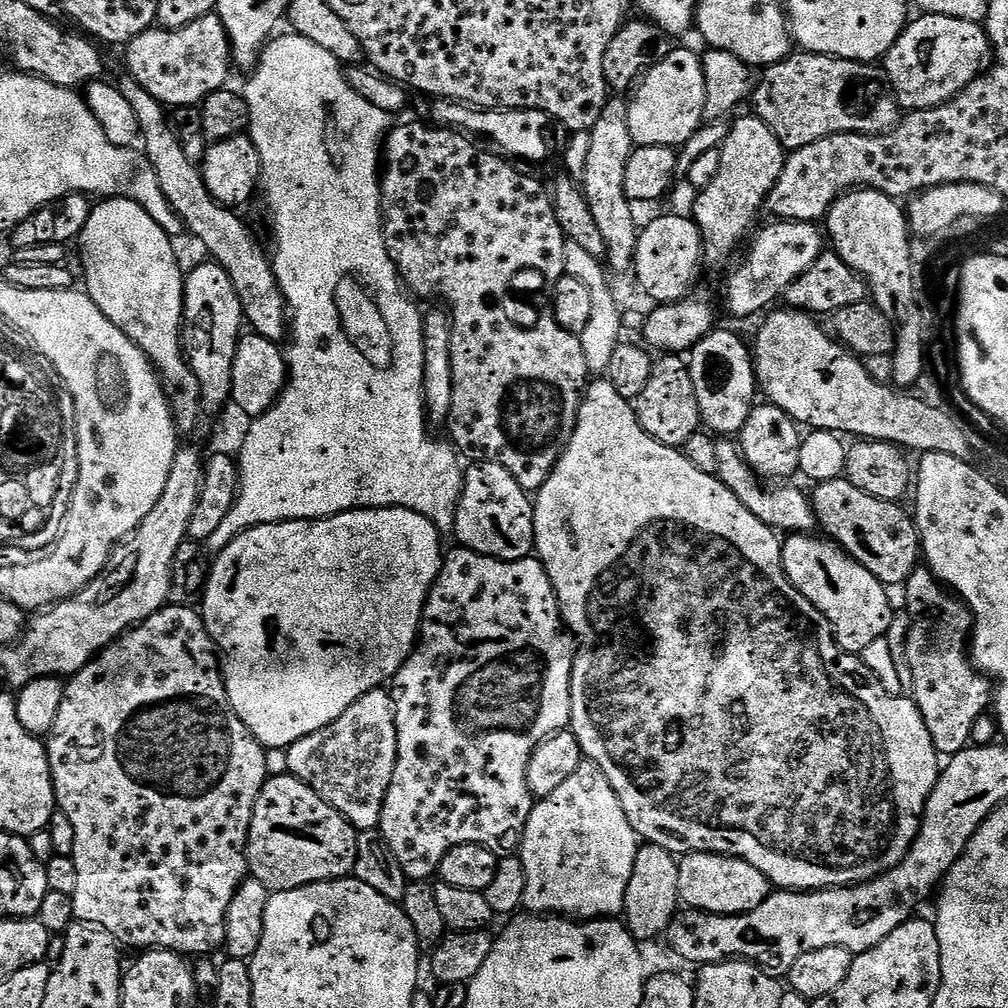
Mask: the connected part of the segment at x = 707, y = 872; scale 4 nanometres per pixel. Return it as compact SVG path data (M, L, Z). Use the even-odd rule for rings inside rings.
M689 852L680 860L678 870L678 886L680 887L680 899L689 909L697 912L709 912L719 916L741 916L754 911L762 906L764 899L770 895L770 885L767 878L750 862L739 860L733 856L719 856L713 852Z

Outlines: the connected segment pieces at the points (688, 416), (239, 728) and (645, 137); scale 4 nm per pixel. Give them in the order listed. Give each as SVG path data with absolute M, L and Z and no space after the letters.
M664 354L652 365L652 376L645 388L634 399L636 417L646 430L658 442L667 448L683 449L691 436L701 431L698 398L694 394L694 382L690 378L688 360L680 354Z
M165 606L165 607L162 607L162 608L159 608L159 609L158 609L158 610L157 610L157 612L155 612L155 613L154 613L154 614L153 614L153 615L152 615L152 616L151 616L151 617L150 617L150 618L146 618L146 619L145 619L145 620L144 620L144 621L142 621L142 623L140 623L140 624L137 624L137 625L136 625L136 627L135 627L135 628L133 628L133 629L132 629L132 631L130 631L130 632L125 632L125 633L124 633L124 635L123 635L123 636L121 636L121 637L120 637L120 639L118 639L118 640L115 640L115 642L113 642L113 644L112 644L112 645L111 645L111 646L109 646L109 647L108 647L108 648L105 648L105 649L104 649L104 651L103 651L103 652L101 652L101 653L100 653L100 655L98 655L98 656L95 656L95 657L94 657L94 658L93 658L93 660L92 660L92 661L91 661L91 662L90 662L90 663L89 663L89 664L87 664L87 665L86 665L86 667L84 667L84 669L83 669L83 670L82 670L82 671L81 671L81 672L77 672L77 673L76 673L76 675L75 675L75 676L73 676L73 677L71 677L71 679L69 679L69 680L68 680L68 681L67 681L67 683L65 683L65 685L64 685L64 697L63 697L63 698L62 698L62 706L58 706L58 718L54 718L54 726L53 726L53 727L52 727L52 731L51 731L51 732L49 732L49 733L48 733L48 735L47 735L47 737L46 737L46 747L47 747L47 750L48 750L48 761L49 761L49 762L50 762L50 770L51 770L51 771L52 771L52 781L53 781L53 782L54 782L54 794L55 794L55 795L56 795L56 807L57 807L57 809L59 809L59 811L62 811L62 812L64 812L64 813L65 813L65 814L66 814L66 817L68 817L68 818L70 818L70 823L71 823L71 825L72 825L72 826L74 826L74 846L73 846L73 852L72 852L72 854L71 854L71 857L72 857L72 861L73 861L73 862L74 862L74 866L78 866L78 887L76 887L76 888L75 888L75 889L74 889L74 894L73 894L73 895L72 895L72 896L71 896L71 898L72 898L72 915L73 915L73 917L75 917L75 919L76 919L76 920L77 920L77 921L79 921L79 923L82 923L82 924L93 924L93 925L94 925L94 926L98 926L98 927L99 927L99 928L104 928L104 929L105 929L105 930L107 930L107 931L108 931L108 932L109 932L109 933L110 933L110 934L114 934L114 938L115 938L115 939L116 939L116 942L117 942L117 944L119 944L119 945L121 945L121 946L123 946L123 947L124 947L124 948L125 948L125 949L128 949L128 948L140 948L140 949L136 949L136 950L159 950L159 951L161 951L161 952L179 952L179 953L180 953L180 955L181 955L181 956L183 956L183 957L185 957L185 958L193 958L193 957L192 957L192 956L204 956L204 957L200 957L200 958L208 958L208 955L210 955L210 954L211 954L211 952L216 952L216 951L217 951L217 952L218 952L218 953L219 953L219 952L220 952L220 951L221 951L221 949L223 949L223 947L224 947L224 939L225 939L225 938L226 938L226 920L227 920L227 914L228 914L228 911L229 911L229 910L230 910L230 904L231 904L231 903L232 903L232 902L234 902L234 896L235 896L235 894L236 894L236 892L237 892L237 891L238 891L238 890L239 890L239 889L240 889L240 884L241 884L241 882L242 882L242 881L243 881L243 880L244 880L244 879L245 879L245 878L246 878L246 877L247 877L247 876L248 876L248 875L249 875L249 871L248 871L248 835L249 835L249 834L250 834L250 822L251 822L251 821L252 821L252 815L253 815L253 814L254 814L254 806L255 806L255 805L256 805L256 803L257 803L257 802L258 802L258 794L259 794L259 793L260 793L260 791L261 791L261 790L262 790L262 786L263 786L263 785L264 785L264 784L265 784L265 782L267 782L267 780L268 780L268 777L269 777L269 775L268 775L268 772L267 772L267 758L266 758L266 756L265 756L265 751L266 751L266 749L265 749L265 747L264 747L264 745L262 745L262 744L259 744L259 743L258 743L258 741L256 741L256 739L255 739L255 738L253 738L253 736L252 736L252 732L251 732L251 730L249 730L249 729L248 729L248 727L247 727L247 726L246 726L246 725L244 725L244 723L243 723L243 722L242 722L242 721L240 721L240 719L239 719L239 718L238 718L238 714L237 714L237 713L236 713L236 712L235 712L235 711L234 711L234 710L233 710L233 709L232 709L232 707L231 707L231 706L230 706L230 698L229 698L229 697L228 697L228 691L227 691L227 690L226 690L226 686L225 686L225 685L224 685L224 673L223 673L223 671L222 671L222 660L221 660L221 657L220 657L220 656L219 656L219 655L218 655L218 649L217 649L217 647L216 647L216 643L215 643L215 642L214 642L214 641L213 641L213 640L212 640L212 635L211 635L211 634L209 634L209 633L208 633L208 631L207 631L207 630L206 630L206 626L205 626L205 625L204 625L204 617L203 617L203 615L201 615L201 613L200 613L200 612L199 612L199 611L197 611L197 609L196 609L196 608L177 608L177 607L175 607L175 606Z
M673 47L665 60L658 61L640 78L638 87L628 100L630 114L630 138L637 148L642 146L666 146L679 149L705 123L704 107L706 106L706 78L704 62L699 55L695 56L688 48Z

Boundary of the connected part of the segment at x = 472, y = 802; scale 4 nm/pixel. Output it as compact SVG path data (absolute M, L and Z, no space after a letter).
M459 546L453 547L452 553L443 557L440 572L436 576L436 581L432 583L432 588L428 591L428 600L424 603L424 614L420 618L420 634L416 641L416 647L412 649L412 653L408 656L408 661L400 667L400 671L394 677L395 691L398 693L396 700L396 733L398 734L398 754L396 755L396 765L394 766L394 778L390 778L390 790L386 790L386 802L382 806L382 818L378 831L386 838L386 842L390 846L390 850L394 850L394 858L398 858L398 866L402 866L402 870L412 882L428 882L440 871L440 863L442 858L446 858L446 854L450 854L450 850L454 850L454 846L466 846L467 844L481 844L490 849L491 852L497 854L512 854L519 849L522 838L524 837L524 827L532 813L534 797L530 786L528 785L528 763L534 754L534 750L548 736L554 735L556 732L563 732L571 725L572 722L572 661L576 655L577 643L575 639L566 631L566 625L560 614L560 603L556 600L554 594L554 586L550 582L550 578L546 574L546 570L540 564L539 559L529 558L527 560L495 560L489 556L483 556L477 552L470 551L469 548Z

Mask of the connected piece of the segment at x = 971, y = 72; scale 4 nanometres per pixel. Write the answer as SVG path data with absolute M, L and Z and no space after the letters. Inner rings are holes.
M933 12L917 17L909 19L894 46L882 57L886 83L905 113L950 103L993 59L992 43L983 23Z

